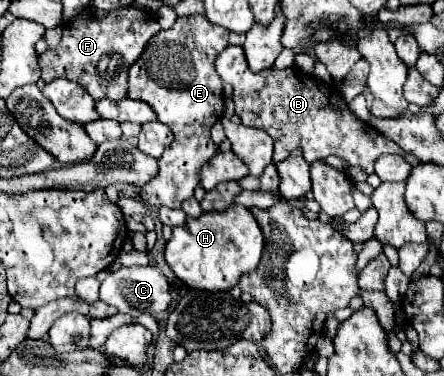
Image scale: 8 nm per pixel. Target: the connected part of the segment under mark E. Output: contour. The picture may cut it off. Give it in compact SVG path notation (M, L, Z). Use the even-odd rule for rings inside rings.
M184 16L172 28L158 32L128 72L128 98L150 104L158 120L174 134L174 142L158 158L158 174L138 192L140 200L148 206L180 208L184 200L194 196L194 188L200 182L200 164L218 152L218 146L210 138L210 128L224 114L224 96L214 60L226 46L226 28L212 24L206 16Z

